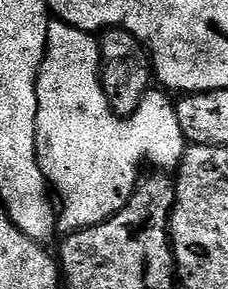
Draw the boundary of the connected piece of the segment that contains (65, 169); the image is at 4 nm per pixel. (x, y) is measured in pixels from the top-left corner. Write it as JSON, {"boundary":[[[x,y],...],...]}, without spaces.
{"boundary":[[[51,20],[46,54],[36,83],[36,151],[38,166],[44,171],[46,182],[60,202],[59,230],[87,229],[116,215],[116,211],[120,211],[120,207],[128,203],[132,191],[138,186],[139,176],[143,172],[142,165],[150,164],[150,167],[158,171],[174,171],[181,165],[188,142],[184,131],[180,131],[178,110],[175,102],[166,98],[169,96],[165,92],[154,92],[145,93],[140,107],[136,107],[131,117],[116,116],[102,86],[102,51],[99,38],[63,21]]]}

